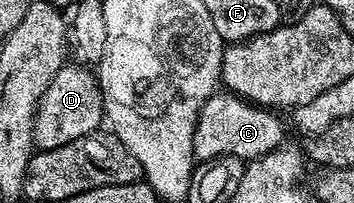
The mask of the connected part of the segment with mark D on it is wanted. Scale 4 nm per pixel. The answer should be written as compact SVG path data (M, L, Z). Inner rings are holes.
M66 64L50 80L50 88L36 105L32 144L36 150L58 148L62 144L70 144L70 140L78 140L84 134L94 134L101 129L105 121L104 99L100 96L100 83L97 75L92 74L87 65ZM101 122L101 126L100 126Z

